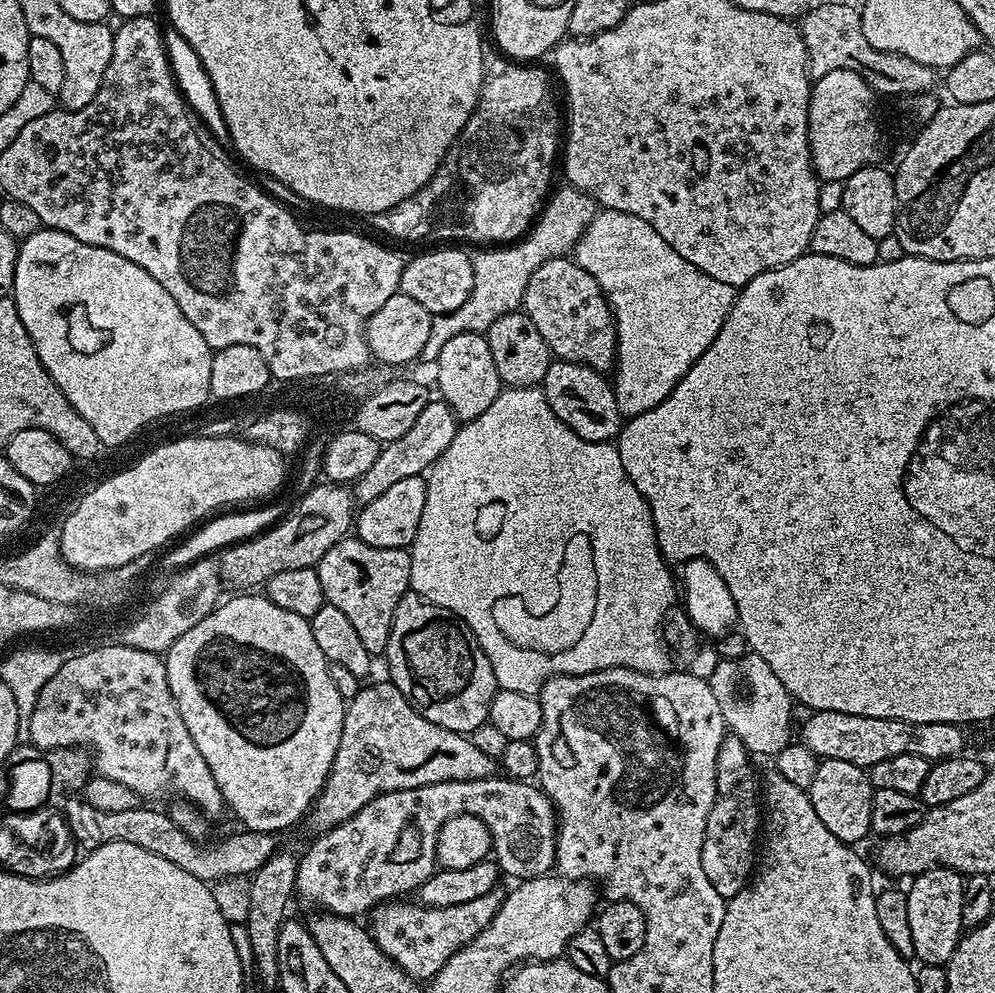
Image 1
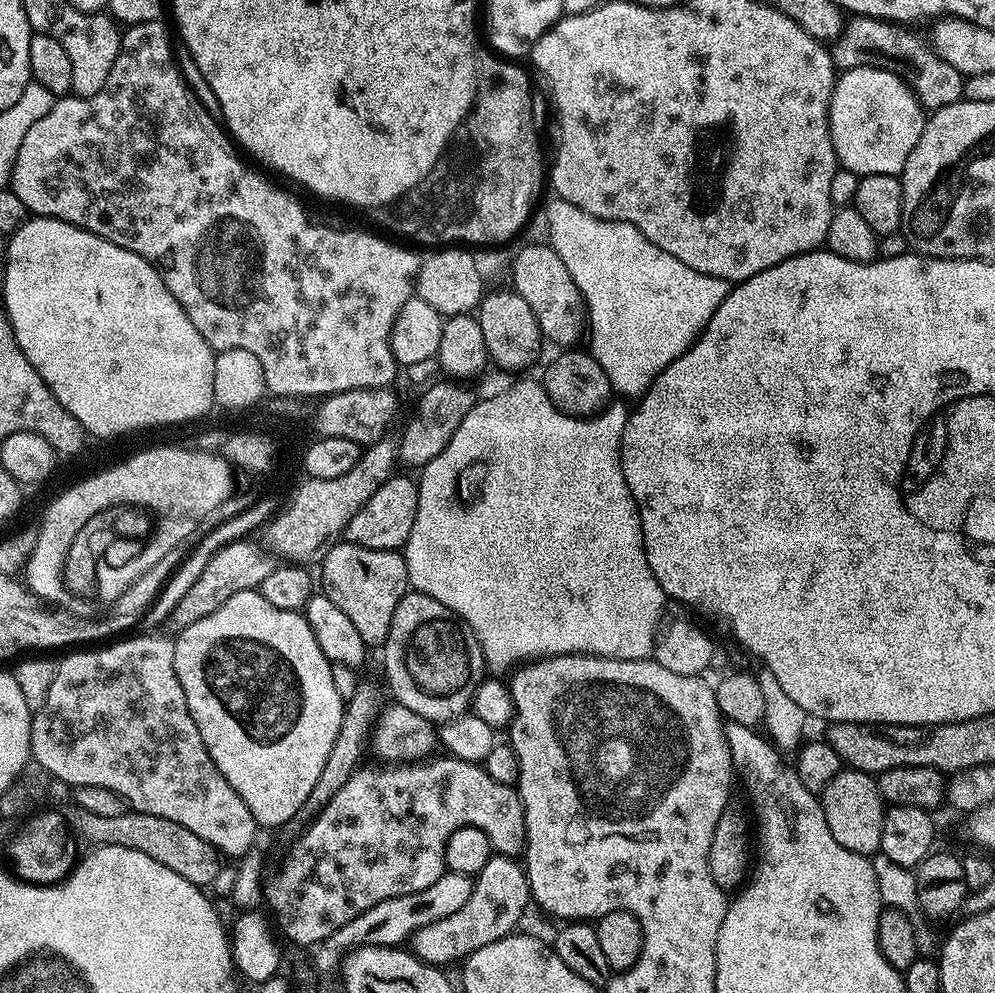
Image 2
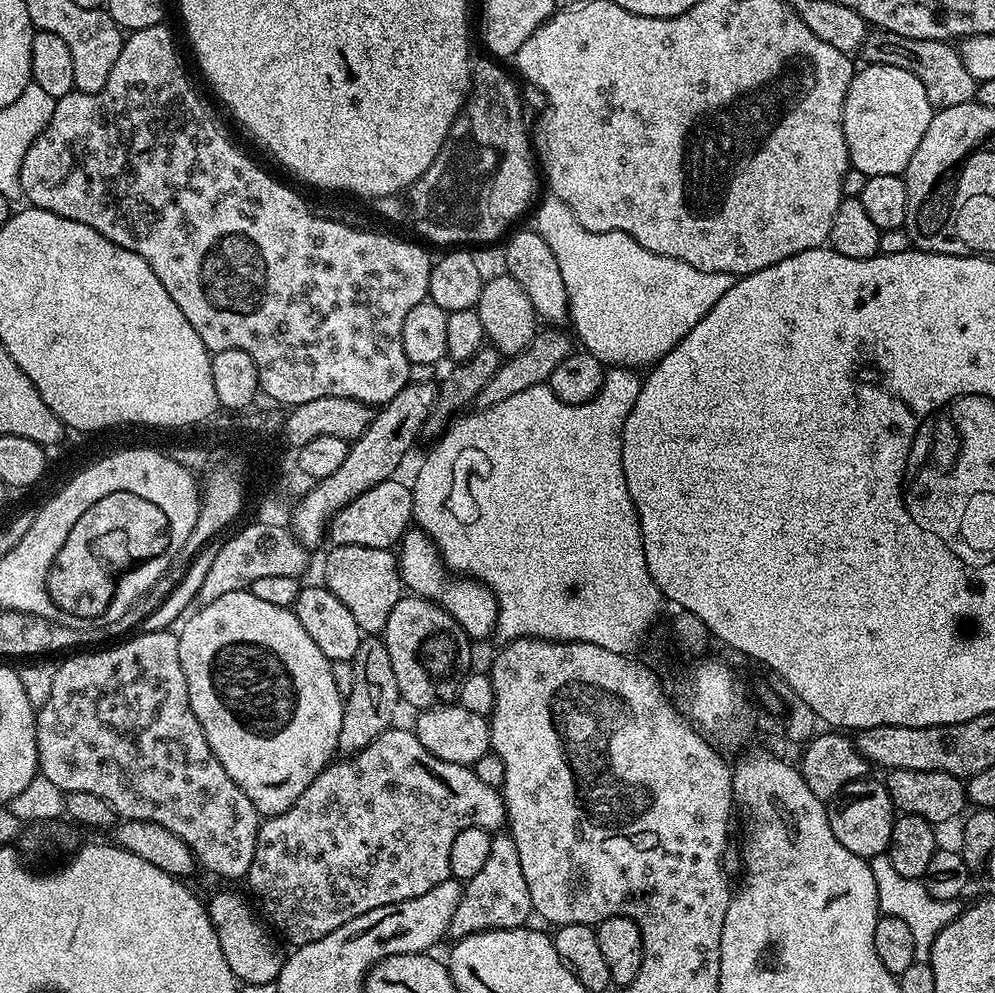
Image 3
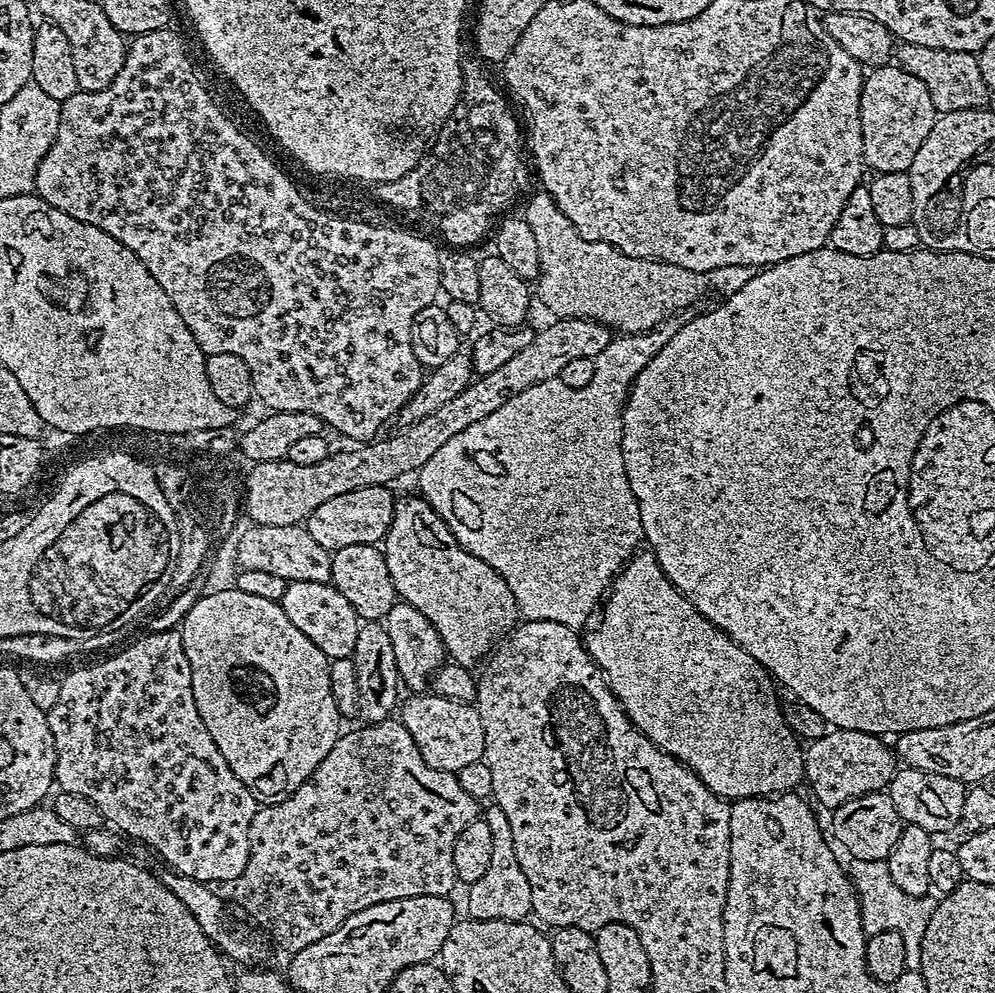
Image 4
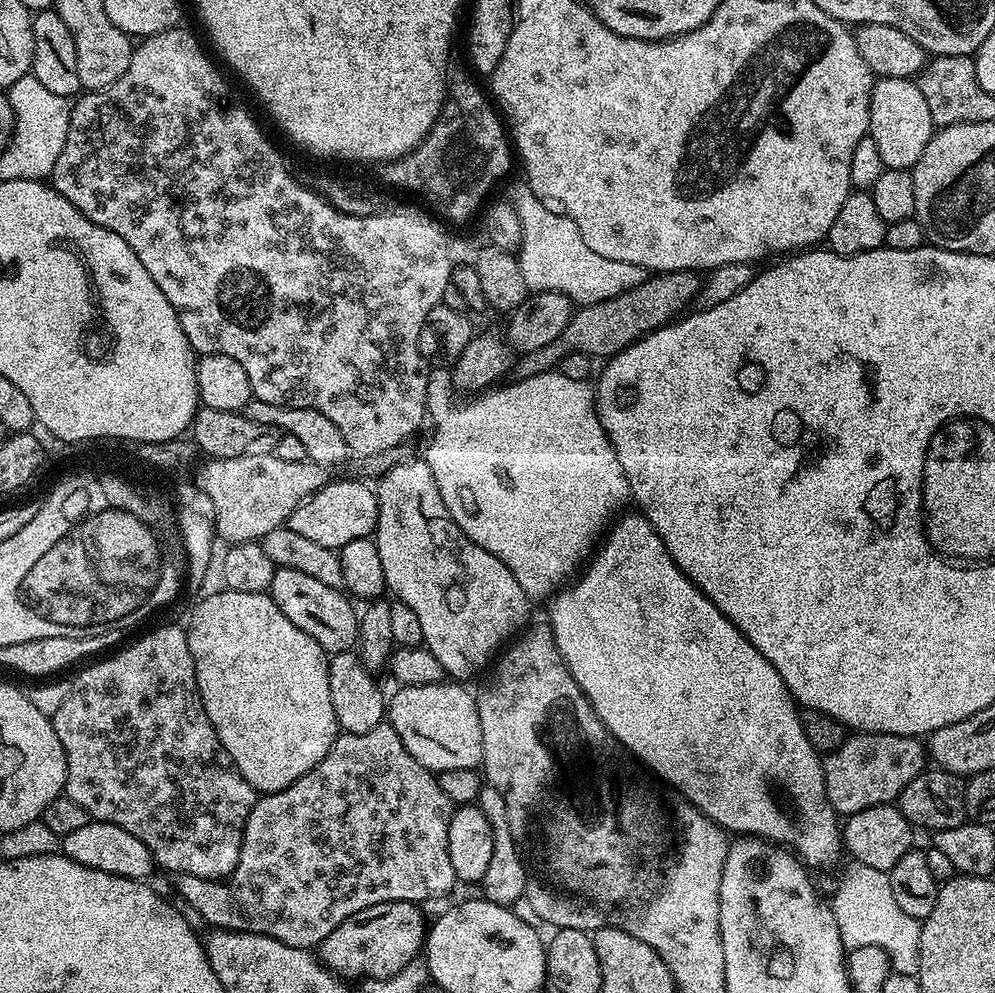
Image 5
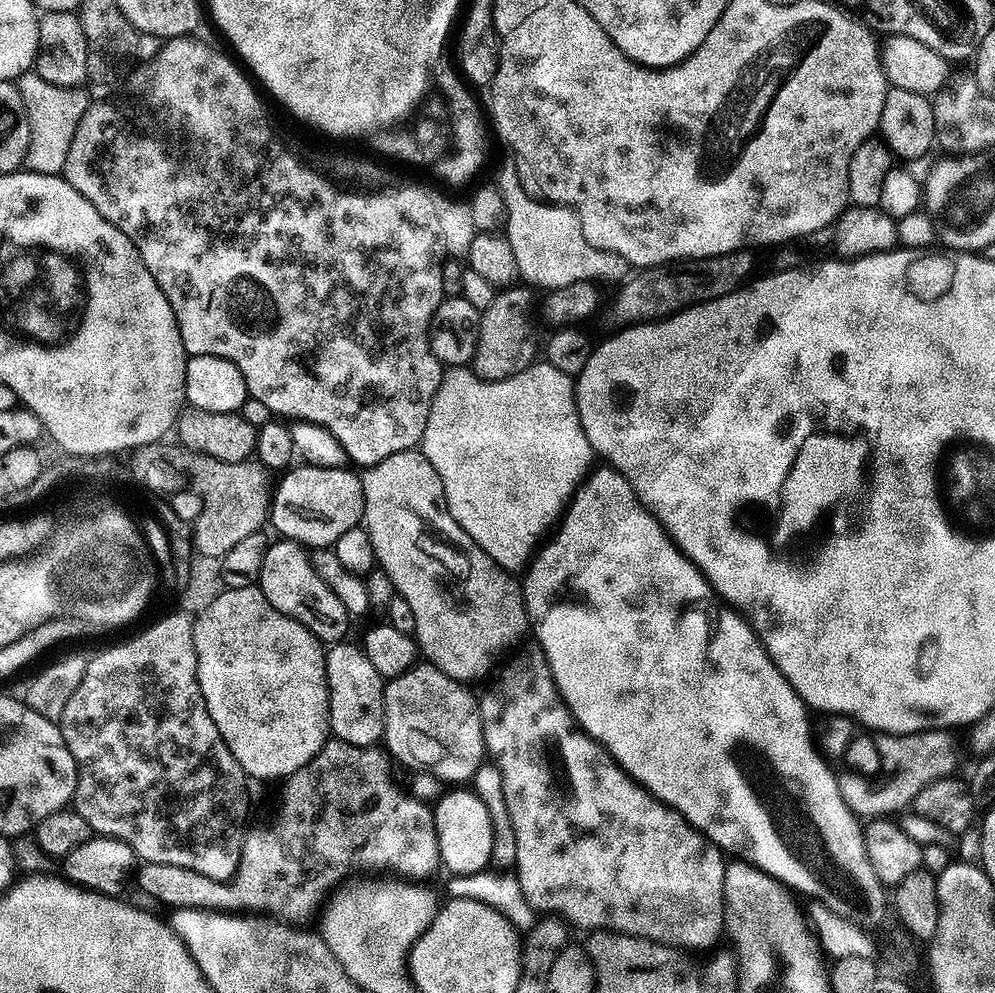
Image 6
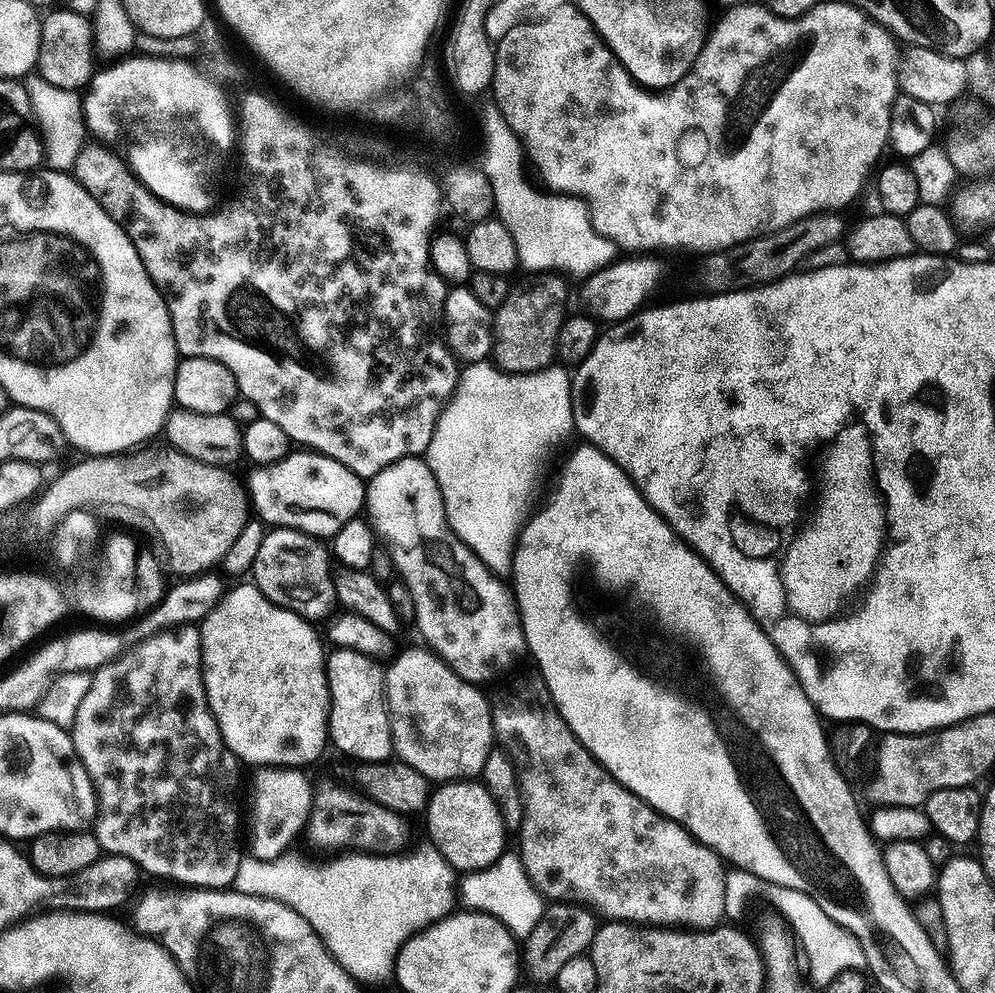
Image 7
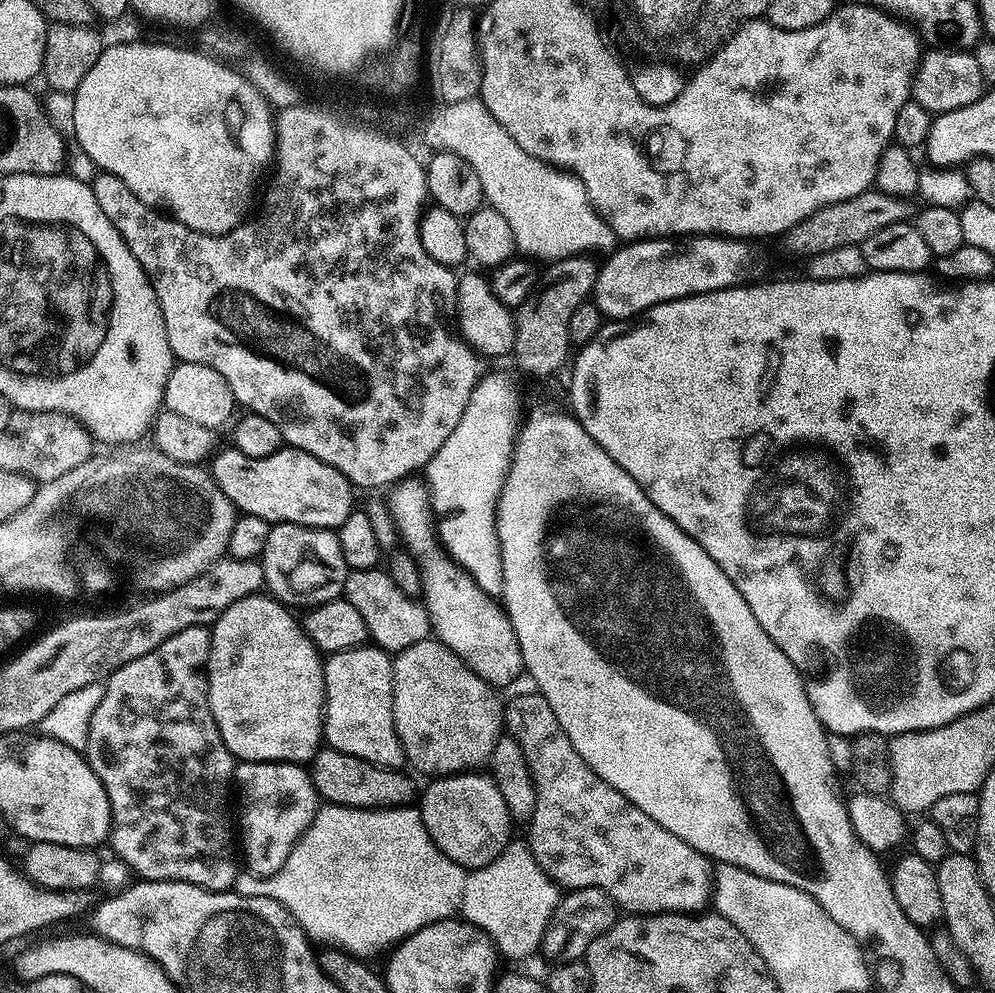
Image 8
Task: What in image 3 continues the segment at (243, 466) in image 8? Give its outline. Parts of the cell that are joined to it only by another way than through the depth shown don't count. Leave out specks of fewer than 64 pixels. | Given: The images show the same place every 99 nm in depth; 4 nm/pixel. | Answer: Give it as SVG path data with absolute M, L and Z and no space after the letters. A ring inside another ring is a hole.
M393 478L386 482L378 482L378 486L370 486L366 494L358 494L342 510L338 510L330 517L326 528L327 539L333 545L366 546L367 548L395 549L404 538L413 523L412 518L412 490L400 478Z

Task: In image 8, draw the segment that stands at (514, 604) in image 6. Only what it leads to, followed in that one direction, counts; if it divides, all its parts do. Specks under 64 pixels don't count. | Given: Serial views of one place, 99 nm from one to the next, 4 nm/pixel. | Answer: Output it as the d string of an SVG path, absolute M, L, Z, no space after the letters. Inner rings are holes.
M404 478L392 484L388 494L386 503L396 527L399 543L403 551L412 556L418 568L421 578L420 596L424 609L428 612L431 635L441 640L467 668L474 670L474 674L478 674L478 678L482 678L487 684L501 686L500 684L514 683L520 672L522 676L525 671L522 650L518 646L518 634L514 632L514 626L503 603L493 593L482 590L482 586L478 586L478 582L474 582L474 578L466 569L453 560L444 549L436 530L436 517L432 514L432 497L428 495L427 487L421 481L419 484L416 478Z

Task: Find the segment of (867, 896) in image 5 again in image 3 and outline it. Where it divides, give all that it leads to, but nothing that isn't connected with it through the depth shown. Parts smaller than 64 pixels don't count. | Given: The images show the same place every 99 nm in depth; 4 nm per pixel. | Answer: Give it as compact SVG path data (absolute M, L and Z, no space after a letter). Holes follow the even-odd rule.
M886 854L871 857L870 863L874 876L874 886L878 888L878 906L881 913L885 916L902 918L902 922L906 922L906 926L910 926L910 931L914 934L914 946L917 953L931 953L932 943L936 935L947 924L959 918L962 911L961 901L959 899L934 898L934 894L930 894L930 890L926 890L923 879L902 878L902 874L898 874L898 870L894 870L894 866Z

